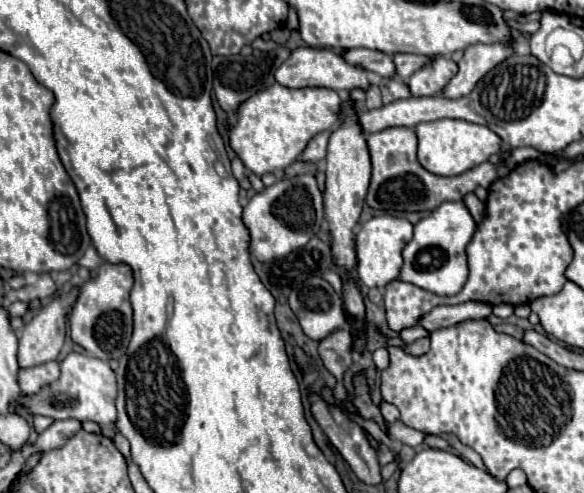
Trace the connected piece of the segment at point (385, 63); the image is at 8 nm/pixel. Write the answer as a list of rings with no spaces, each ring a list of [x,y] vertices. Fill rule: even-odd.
[[[347,49],[341,53],[341,57],[349,65],[357,65],[357,67],[363,67],[367,71],[375,71],[383,77],[395,77],[393,57],[387,53],[379,53],[373,49]]]

